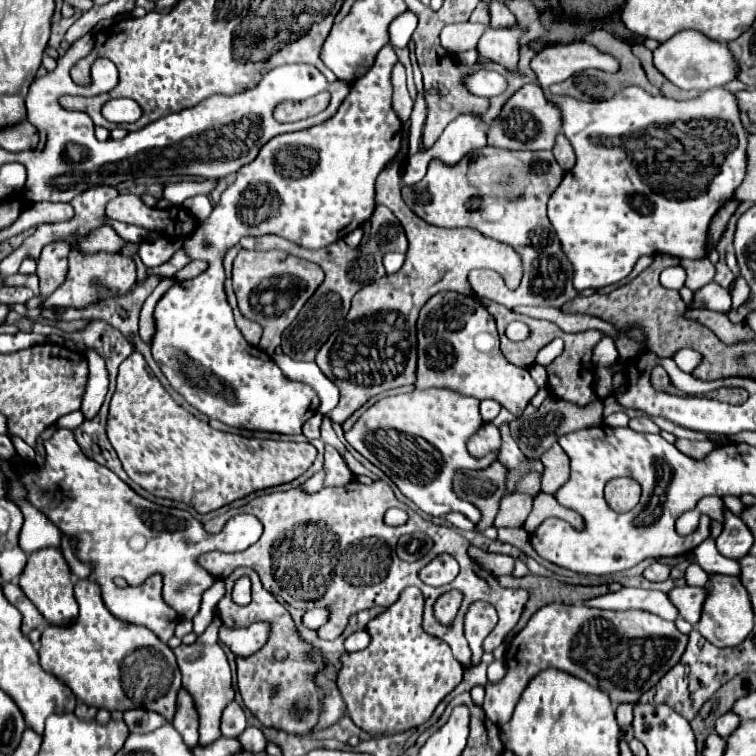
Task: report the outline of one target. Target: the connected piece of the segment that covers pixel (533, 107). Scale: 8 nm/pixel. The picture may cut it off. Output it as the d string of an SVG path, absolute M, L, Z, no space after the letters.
M529 83L521 87L503 107L499 119L489 127L489 145L511 149L511 151L539 151L539 149L553 149L555 137L561 133L561 111L553 105L539 83Z

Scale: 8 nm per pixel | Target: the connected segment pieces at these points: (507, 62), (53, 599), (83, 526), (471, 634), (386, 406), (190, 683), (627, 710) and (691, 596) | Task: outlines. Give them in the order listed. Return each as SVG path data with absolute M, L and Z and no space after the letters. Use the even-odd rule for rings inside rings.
M519 23L511 27L497 27L483 33L479 39L479 55L493 59L509 69L517 67L519 61L519 37L523 37L523 27Z
M49 547L49 549L39 549L37 553L31 553L27 559L27 565L21 573L19 581L23 593L37 605L41 615L45 617L47 623L53 625L69 625L77 619L79 607L73 597L73 581L71 581L71 569L63 557L61 547Z
M71 429L55 431L55 435L47 441L47 461L45 467L31 467L31 465L19 465L21 483L29 489L29 501L43 511L67 537L77 537L77 559L93 565L95 579L101 581L113 581L115 577L123 577L129 585L141 585L147 577L153 573L159 573L163 577L163 599L179 613L183 619L193 619L201 607L201 595L207 591L215 579L209 577L209 573L197 563L199 555L209 551L221 551L221 553L237 553L261 537L263 525L253 515L235 515L227 521L221 533L211 535L203 529L203 523L197 521L189 511L177 509L177 507L163 507L157 505L139 493L135 493L125 481L121 481L113 471L99 465L97 461L89 459L79 443L75 441L75 433ZM33 487L39 487L41 493L33 493Z
M475 601L469 605L465 613L465 637L473 651L471 665L481 663L481 655L484 653L481 645L483 645L483 639L489 635L489 631L495 627L495 621L497 621L495 609L485 601Z
M415 389L405 395L383 397L361 415L353 429L345 433L345 439L427 515L443 517L455 511L477 523L481 517L479 509L455 497L451 483L457 469L485 469L497 459L497 453L475 459L467 450L469 437L484 423L479 404L479 400L449 389Z
M213 619L207 631L201 637L197 637L193 645L179 645L177 649L173 649L173 653L177 655L177 665L183 675L183 687L193 697L195 709L199 713L199 745L203 747L221 737L221 731L219 731L221 713L235 699L235 689L231 683L231 669L229 669L225 651L219 645L219 637L217 637L219 629L221 629L221 621Z
M621 703L621 705L617 707L617 721L619 721L619 727L631 725L631 721L633 721L633 705Z
M689 585L675 587L669 593L669 599L679 609L679 615L685 621L689 621L691 625L697 625L697 621L701 617L703 603L707 599L707 589L705 587L689 587Z

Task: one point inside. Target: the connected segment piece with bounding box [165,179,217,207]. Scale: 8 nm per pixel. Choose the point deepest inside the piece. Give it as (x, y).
(175, 192)

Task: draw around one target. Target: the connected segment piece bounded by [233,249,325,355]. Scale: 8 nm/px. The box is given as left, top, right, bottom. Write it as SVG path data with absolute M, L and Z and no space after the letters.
M241 249L233 261L233 289L239 301L243 317L253 319L263 327L263 337L259 347L273 355L279 345L281 333L299 315L302 307L321 285L325 274L319 265L301 261L289 253L281 251L245 251Z

